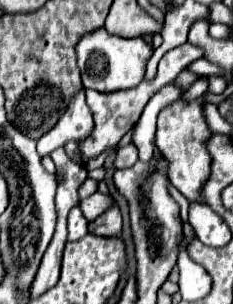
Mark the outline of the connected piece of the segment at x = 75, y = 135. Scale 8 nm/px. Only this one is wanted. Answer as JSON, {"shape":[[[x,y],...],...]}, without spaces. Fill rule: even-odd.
{"shape":[[[80,91],[72,103],[68,105],[66,113],[60,117],[60,121],[38,139],[38,155],[46,157],[54,149],[64,147],[68,141],[82,141],[88,139],[94,131],[94,117],[90,107],[86,105],[84,91]]]}

